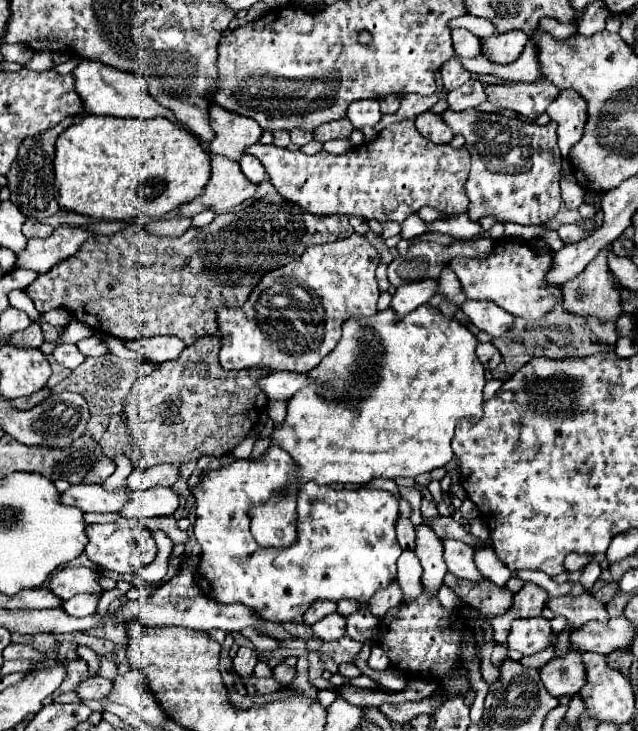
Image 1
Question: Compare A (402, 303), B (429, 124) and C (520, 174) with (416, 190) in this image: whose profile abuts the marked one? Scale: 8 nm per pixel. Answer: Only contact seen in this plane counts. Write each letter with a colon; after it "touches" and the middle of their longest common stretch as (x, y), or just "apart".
A: apart
B: touches (426, 137)
C: touches (467, 176)

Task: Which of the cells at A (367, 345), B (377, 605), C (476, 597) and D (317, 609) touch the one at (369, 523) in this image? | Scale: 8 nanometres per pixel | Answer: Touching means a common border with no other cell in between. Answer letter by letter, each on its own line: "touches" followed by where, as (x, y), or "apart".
A: touches (298, 467)
B: touches (378, 590)
C: apart
D: touches (311, 605)

